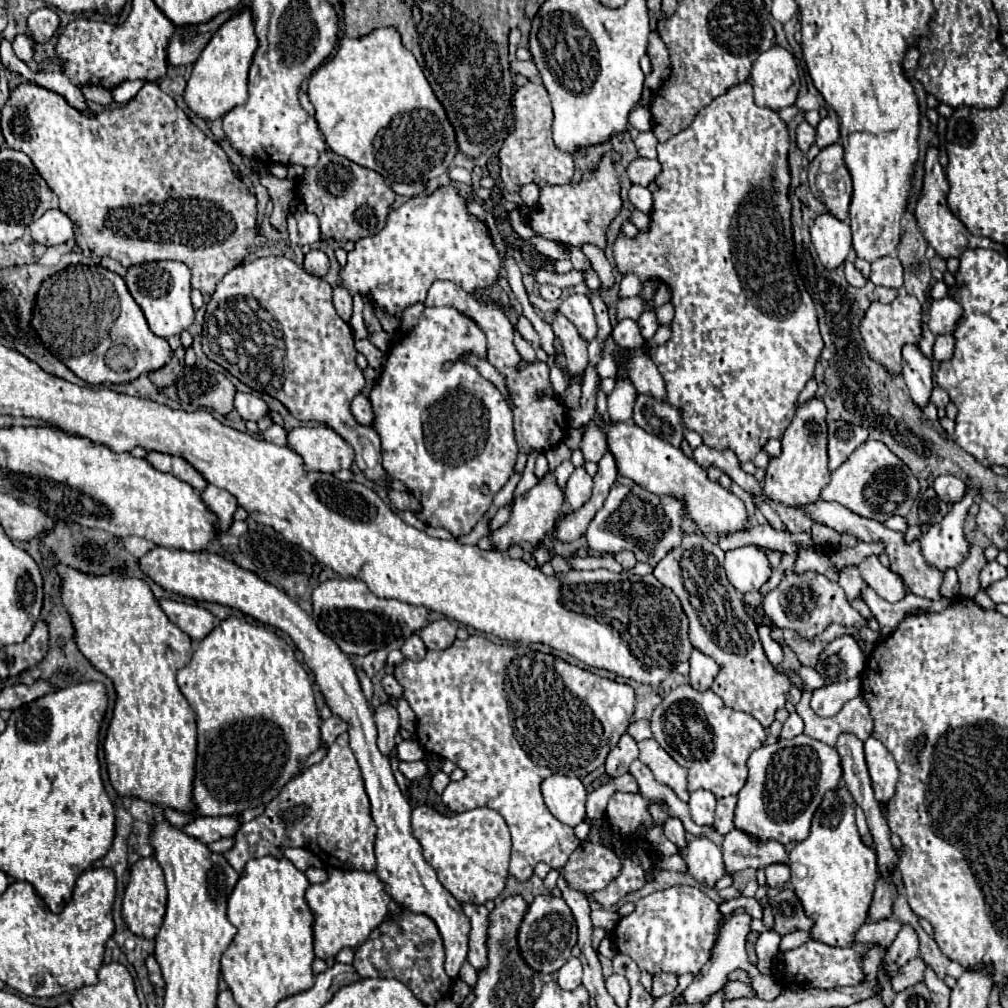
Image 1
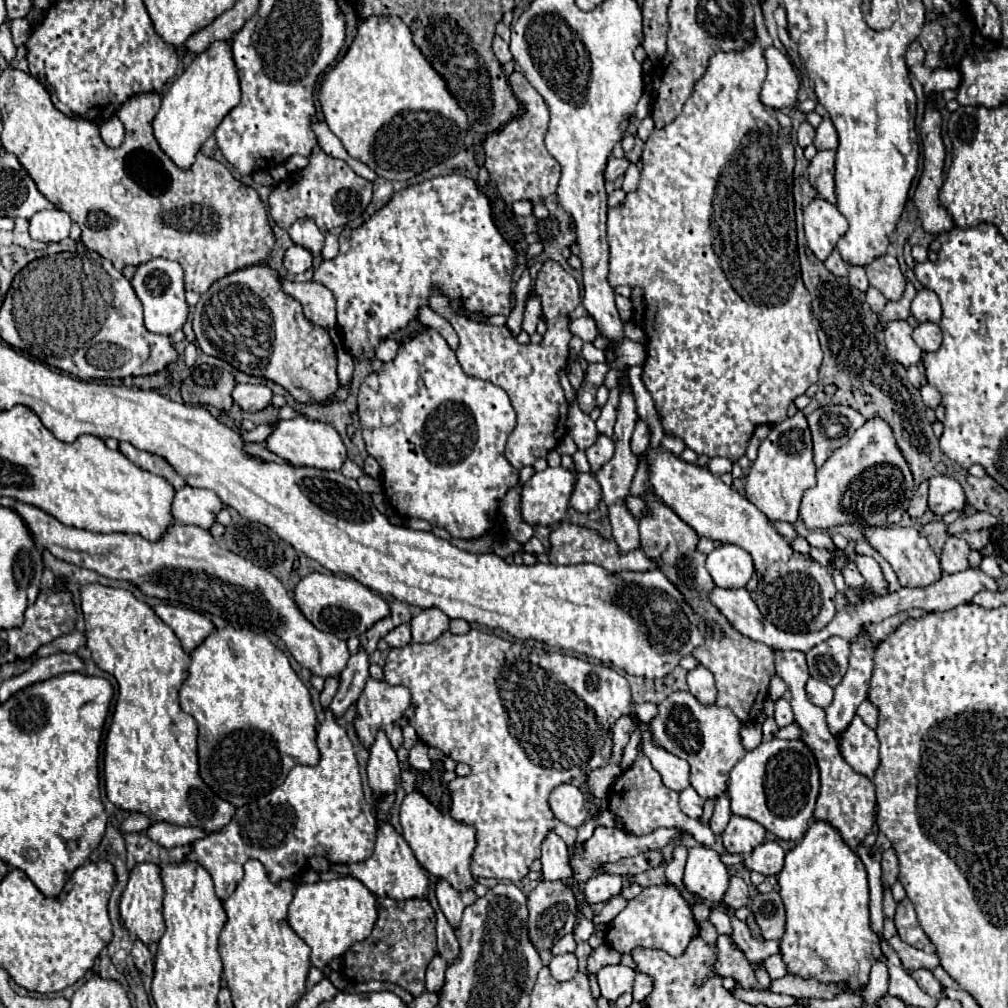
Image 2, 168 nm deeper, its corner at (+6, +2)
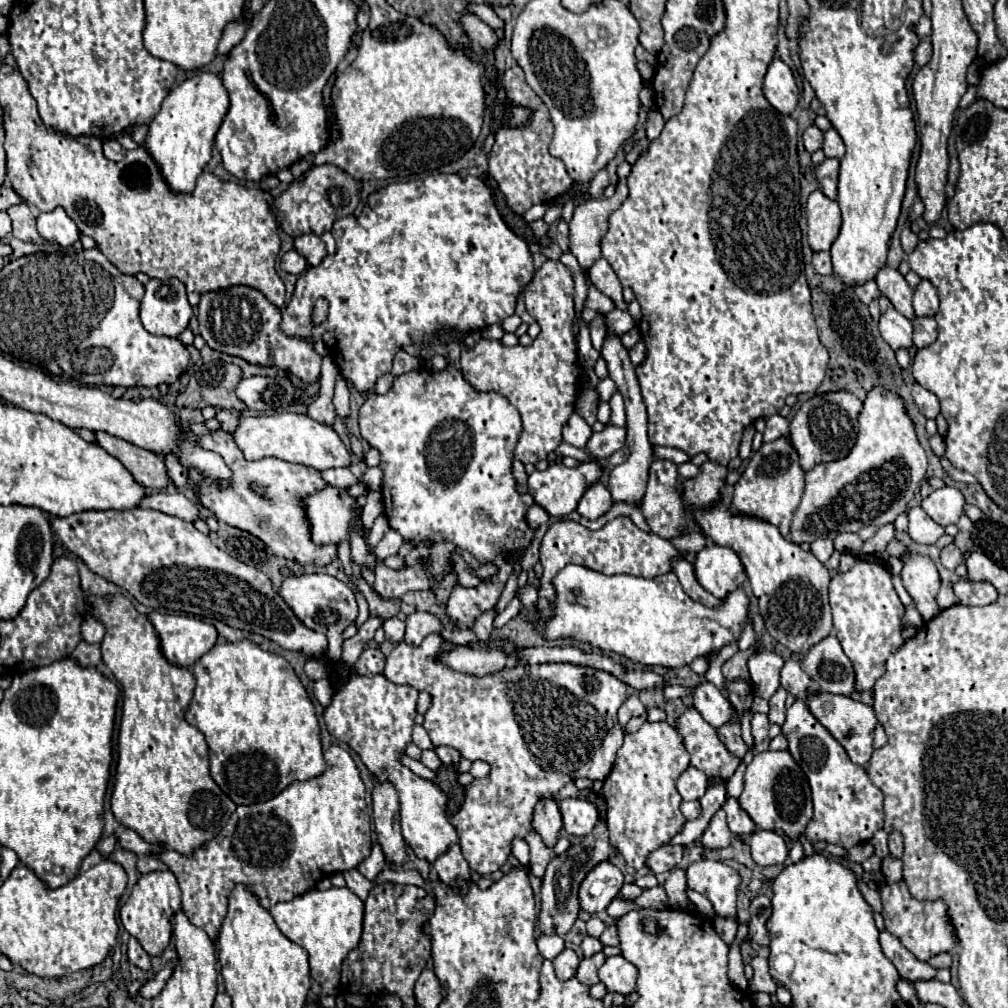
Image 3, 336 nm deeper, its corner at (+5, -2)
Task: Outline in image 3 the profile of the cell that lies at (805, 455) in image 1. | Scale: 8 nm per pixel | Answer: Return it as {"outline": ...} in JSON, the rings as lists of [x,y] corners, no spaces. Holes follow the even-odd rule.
{"outline":[[[782,436],[774,442],[764,442],[762,448],[752,454],[748,468],[740,476],[738,484],[734,486],[734,498],[730,508],[734,512],[762,518],[774,524],[782,536],[788,536],[792,514],[796,512],[804,492],[804,474],[806,472],[800,466],[800,456],[788,436]]]}

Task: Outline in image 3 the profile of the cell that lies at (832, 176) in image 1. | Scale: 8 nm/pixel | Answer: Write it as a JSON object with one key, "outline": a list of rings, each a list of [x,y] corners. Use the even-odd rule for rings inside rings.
{"outline":[[[826,158],[826,160],[816,168],[816,180],[820,182],[820,190],[822,190],[830,200],[836,200],[838,166],[840,166],[840,162],[838,162],[836,158]]]}

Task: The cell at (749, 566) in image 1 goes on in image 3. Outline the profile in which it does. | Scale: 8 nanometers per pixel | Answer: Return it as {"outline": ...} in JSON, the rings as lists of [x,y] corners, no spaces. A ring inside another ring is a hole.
{"outline":[[[714,542],[696,554],[694,570],[698,582],[718,598],[728,596],[728,592],[734,592],[748,580],[740,556],[732,548]]]}

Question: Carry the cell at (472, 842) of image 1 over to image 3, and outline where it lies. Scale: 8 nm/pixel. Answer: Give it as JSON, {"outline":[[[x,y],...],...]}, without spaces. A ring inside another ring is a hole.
{"outline":[[[382,674],[378,676],[350,676],[346,680],[344,686],[340,686],[334,696],[332,696],[332,704],[324,710],[324,720],[328,726],[328,732],[346,742],[366,764],[366,768],[374,774],[376,780],[384,782],[390,780],[398,794],[400,794],[400,824],[402,824],[402,836],[406,840],[406,844],[414,850],[414,854],[420,860],[428,860],[430,864],[436,862],[452,844],[460,844],[458,832],[456,828],[448,822],[446,818],[446,794],[442,790],[438,790],[434,786],[434,782],[430,780],[422,780],[420,776],[416,776],[414,772],[410,772],[408,768],[404,768],[400,764],[400,754],[404,752],[404,748],[408,746],[408,742],[412,742],[412,728],[414,728],[414,716],[416,716],[416,698],[418,692],[412,686],[398,686],[392,684],[388,678],[384,678]]]}

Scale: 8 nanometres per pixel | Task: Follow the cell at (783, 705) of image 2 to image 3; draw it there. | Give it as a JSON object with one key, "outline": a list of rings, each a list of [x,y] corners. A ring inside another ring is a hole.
{"outline":[[[778,688],[778,692],[770,698],[770,712],[768,712],[768,718],[770,722],[782,726],[784,720],[786,720],[786,692],[784,688]]]}

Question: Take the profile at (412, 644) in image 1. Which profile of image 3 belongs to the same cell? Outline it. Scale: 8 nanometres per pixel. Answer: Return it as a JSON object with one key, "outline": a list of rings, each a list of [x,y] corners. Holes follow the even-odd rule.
{"outline":[[[390,618],[384,622],[384,632],[386,632],[386,640],[398,644],[404,640],[404,630],[406,630],[406,624],[400,620],[400,618]]]}

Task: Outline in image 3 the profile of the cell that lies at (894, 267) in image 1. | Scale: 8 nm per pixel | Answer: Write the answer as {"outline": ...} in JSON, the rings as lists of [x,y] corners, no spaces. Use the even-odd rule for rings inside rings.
{"outline":[[[884,266],[878,270],[874,282],[878,284],[878,290],[884,298],[890,300],[890,304],[902,314],[906,316],[908,320],[914,318],[914,310],[912,310],[912,288],[906,284],[904,276],[890,268],[890,266]]]}

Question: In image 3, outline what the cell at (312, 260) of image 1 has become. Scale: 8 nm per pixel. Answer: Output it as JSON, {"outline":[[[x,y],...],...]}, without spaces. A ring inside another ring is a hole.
{"outline":[[[290,250],[290,252],[286,252],[286,254],[282,256],[280,268],[282,268],[284,272],[288,272],[288,274],[296,274],[296,276],[300,276],[300,274],[306,272],[308,262],[306,262],[306,258],[300,256],[296,250]]]}

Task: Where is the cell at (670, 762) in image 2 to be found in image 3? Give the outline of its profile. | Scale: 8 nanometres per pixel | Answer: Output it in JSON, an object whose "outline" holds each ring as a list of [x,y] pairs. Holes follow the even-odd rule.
{"outline":[[[688,766],[676,780],[676,790],[680,792],[680,796],[684,800],[698,800],[704,796],[708,788],[708,780],[704,776],[704,772],[700,772],[694,766]]]}

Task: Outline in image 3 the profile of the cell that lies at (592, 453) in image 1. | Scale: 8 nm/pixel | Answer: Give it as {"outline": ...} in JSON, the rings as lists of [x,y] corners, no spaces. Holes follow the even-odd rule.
{"outline":[[[574,412],[564,426],[564,432],[562,432],[564,442],[568,442],[576,448],[584,448],[586,442],[590,440],[590,436],[592,436],[592,428],[586,424],[586,420],[580,414]]]}

